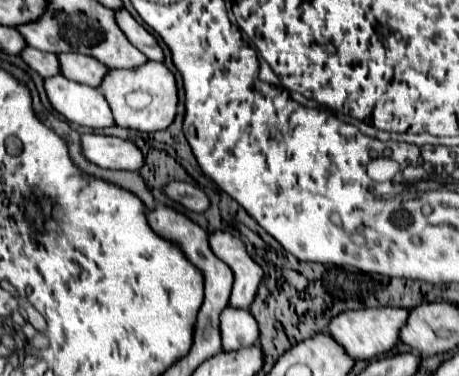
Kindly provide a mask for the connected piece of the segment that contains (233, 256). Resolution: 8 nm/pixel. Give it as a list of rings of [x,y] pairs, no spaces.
[[[215,231],[209,235],[211,251],[229,265],[233,271],[233,291],[229,297],[229,307],[233,309],[247,309],[257,293],[259,281],[263,279],[263,269],[249,257],[245,245],[235,241],[229,233]]]

